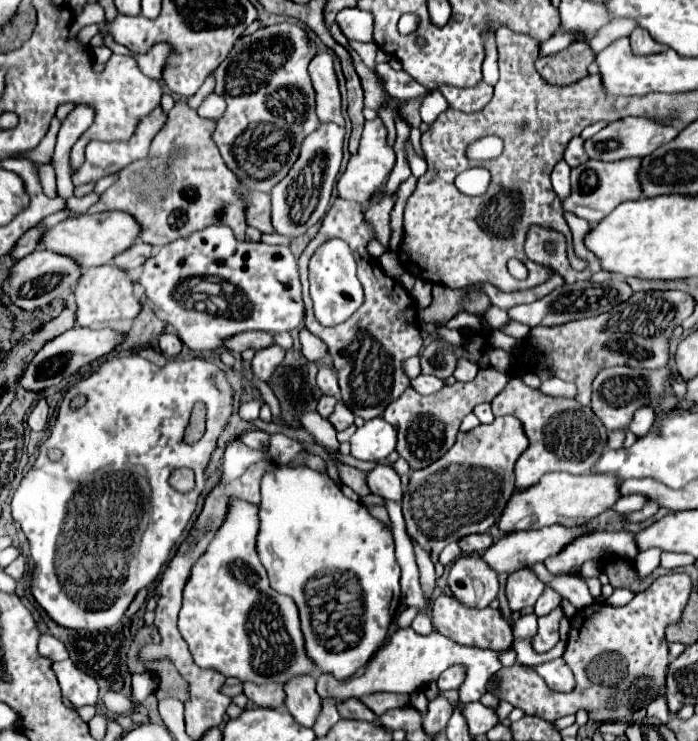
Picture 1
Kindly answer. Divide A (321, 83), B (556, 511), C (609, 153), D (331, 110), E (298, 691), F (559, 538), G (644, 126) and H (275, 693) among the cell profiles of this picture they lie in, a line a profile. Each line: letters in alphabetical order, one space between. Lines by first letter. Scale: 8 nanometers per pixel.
A D
B
C G
E
F
H

